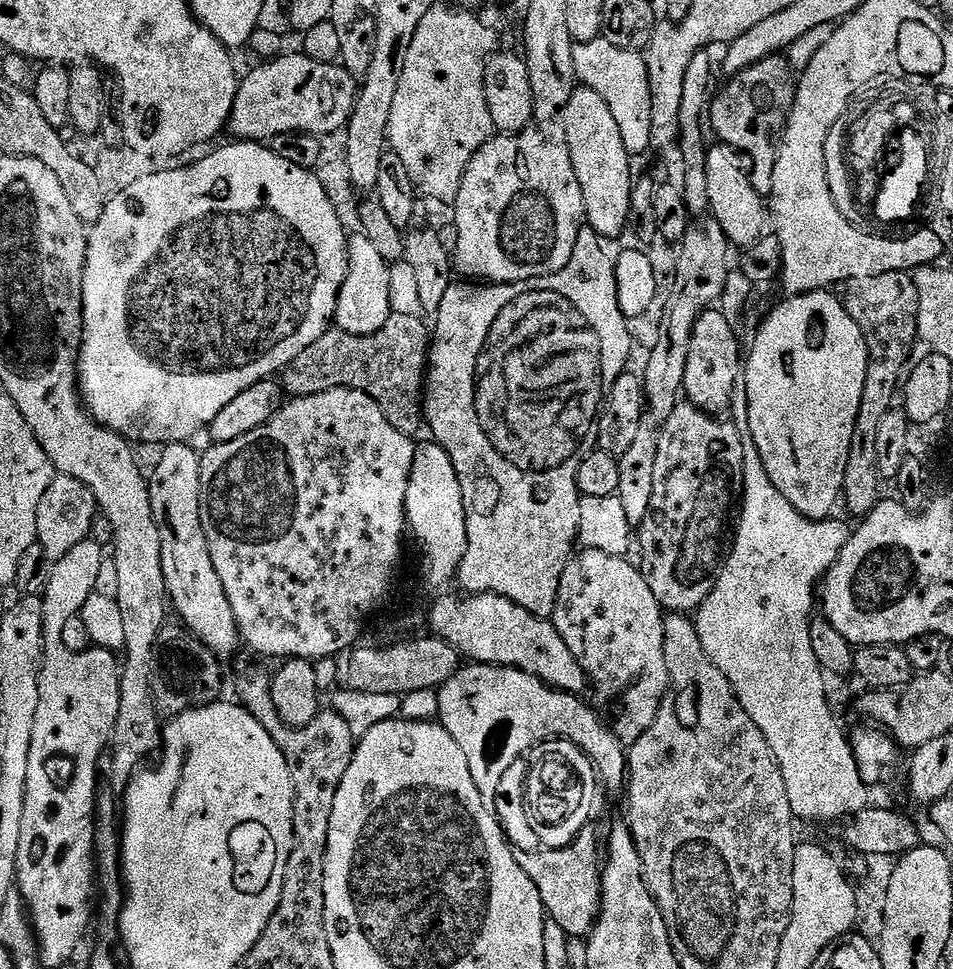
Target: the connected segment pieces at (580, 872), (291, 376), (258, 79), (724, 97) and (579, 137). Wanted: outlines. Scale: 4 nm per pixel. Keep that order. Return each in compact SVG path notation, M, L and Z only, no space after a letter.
M587 826L568 849L535 849L519 851L517 860L539 901L541 898L559 931L585 937L595 923L600 901L600 860L593 829Z
M393 314L389 316L386 326L374 334L355 336L349 332L329 330L323 332L302 354L282 369L282 388L289 397L313 396L319 392L329 392L335 388L353 388L364 392L384 411L385 418L404 436L415 437L415 432L422 428L422 389L426 379L426 361L430 347L429 329L424 329L420 316Z
M281 54L267 62L260 62L248 77L241 79L236 86L236 97L232 103L232 115L226 125L240 142L267 142L273 138L288 138L293 134L303 134L308 138L321 138L327 132L336 132L345 127L352 115L354 103L354 84L344 72L336 69L335 63L311 60L308 56Z
M783 55L768 56L762 62L742 70L727 81L728 85L710 100L710 118L716 131L715 139L728 145L741 157L752 159L750 179L757 192L768 194L772 191L772 175L776 165L778 133L783 129L792 98L796 95L797 81L793 69Z
M580 86L567 97L560 114L562 138L570 150L571 164L583 194L584 215L597 236L607 238L625 231L634 183L628 152L618 134L618 122L604 99L594 90Z

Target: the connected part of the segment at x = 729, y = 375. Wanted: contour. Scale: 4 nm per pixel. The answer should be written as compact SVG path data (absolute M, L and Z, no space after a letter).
M705 309L700 313L691 332L684 370L682 392L690 402L705 406L731 402L732 391L738 388L742 376L742 348L740 352L735 332L735 327L719 309Z

